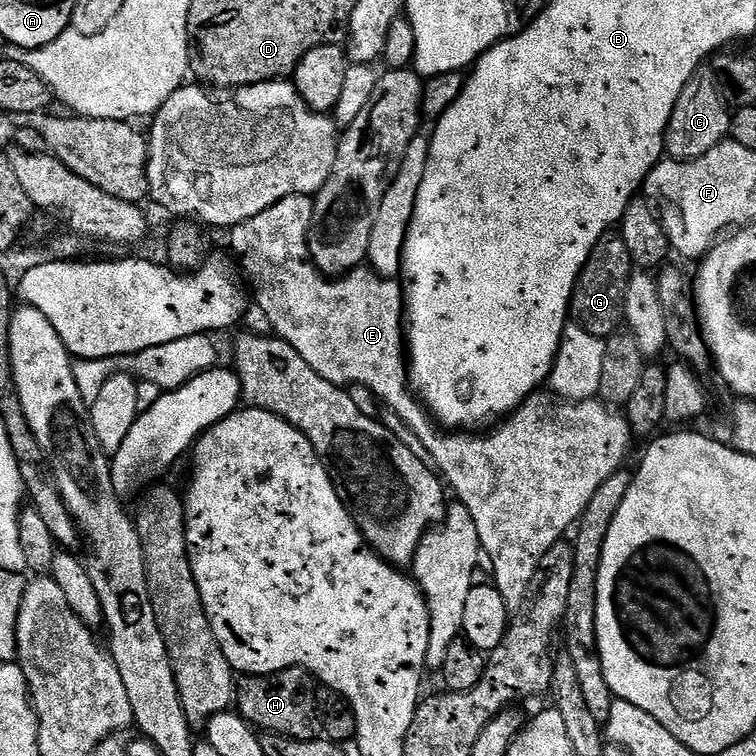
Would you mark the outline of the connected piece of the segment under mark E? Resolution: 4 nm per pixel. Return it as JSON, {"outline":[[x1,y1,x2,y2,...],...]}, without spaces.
{"outline":[[312,196,282,198,282,202,270,206,270,210,262,210,262,214,253,220,237,224,231,229,231,251,243,275,250,278,254,303,266,310,266,318,270,318,272,323,272,332,294,346,294,350,298,350,298,354,302,354,302,358,306,358,309,366,322,374,322,378,341,386,366,386,366,390,373,392,391,415,393,412,416,435,415,443,426,453,451,495,453,492,456,495,453,497,464,504,466,510,470,510,470,518,474,518,474,526,478,526,483,555,492,563,491,579,498,594,502,594,510,610,520,608,538,570,538,562,542,562,546,550,565,539,564,531,568,527,569,531,579,521,586,506,590,506,594,490,598,490,598,486,602,486,610,474,625,467,624,459,634,441,632,427,621,413,620,416,616,413,619,411,599,399,558,402,552,394,533,394,526,397,515,412,501,419,489,436,472,436,476,434,468,430,445,430,410,387,404,325,406,292,401,281,380,275,368,266,355,268,339,278,329,278,319,272,308,254,308,230,312,227,313,203]]}

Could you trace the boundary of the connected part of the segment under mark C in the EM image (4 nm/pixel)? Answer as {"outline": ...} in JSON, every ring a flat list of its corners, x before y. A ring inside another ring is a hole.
{"outline":[[702,66,686,82,682,94,668,119,664,131,664,151,671,159,678,161,697,160,702,154,714,150,714,146,729,139,732,131,732,112,724,102,724,95,716,81,711,67]]}

